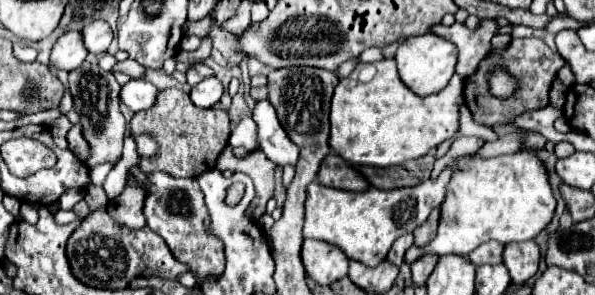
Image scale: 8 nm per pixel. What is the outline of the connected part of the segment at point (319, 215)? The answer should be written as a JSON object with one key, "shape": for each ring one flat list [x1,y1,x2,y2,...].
{"shape":[[457,162,447,166,435,182,425,180,413,188,399,190,369,188,365,192,347,192,311,182,311,186,307,186,303,236,329,242,345,250,349,260,375,268,387,258,387,252,399,236,411,234,427,220,433,208,443,204,443,198,447,196,447,182,451,182,451,174,455,174,455,170,459,170]]}

